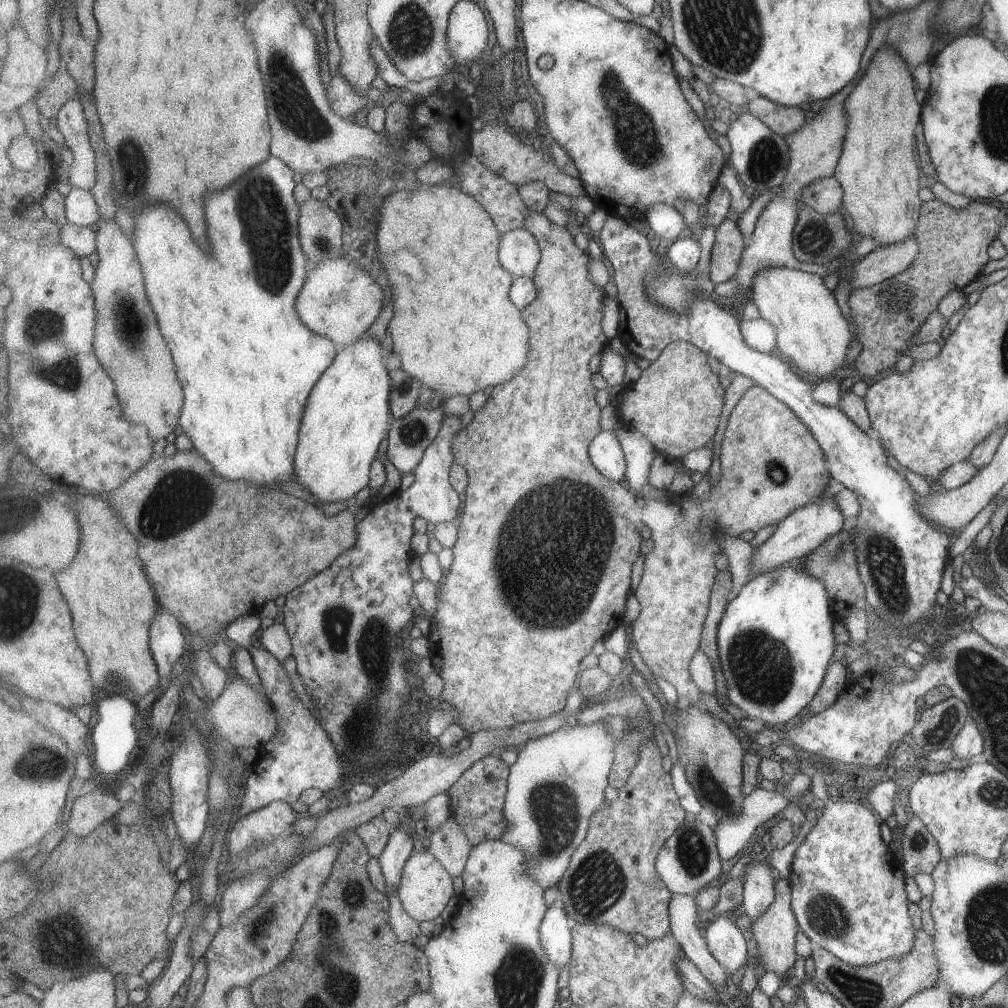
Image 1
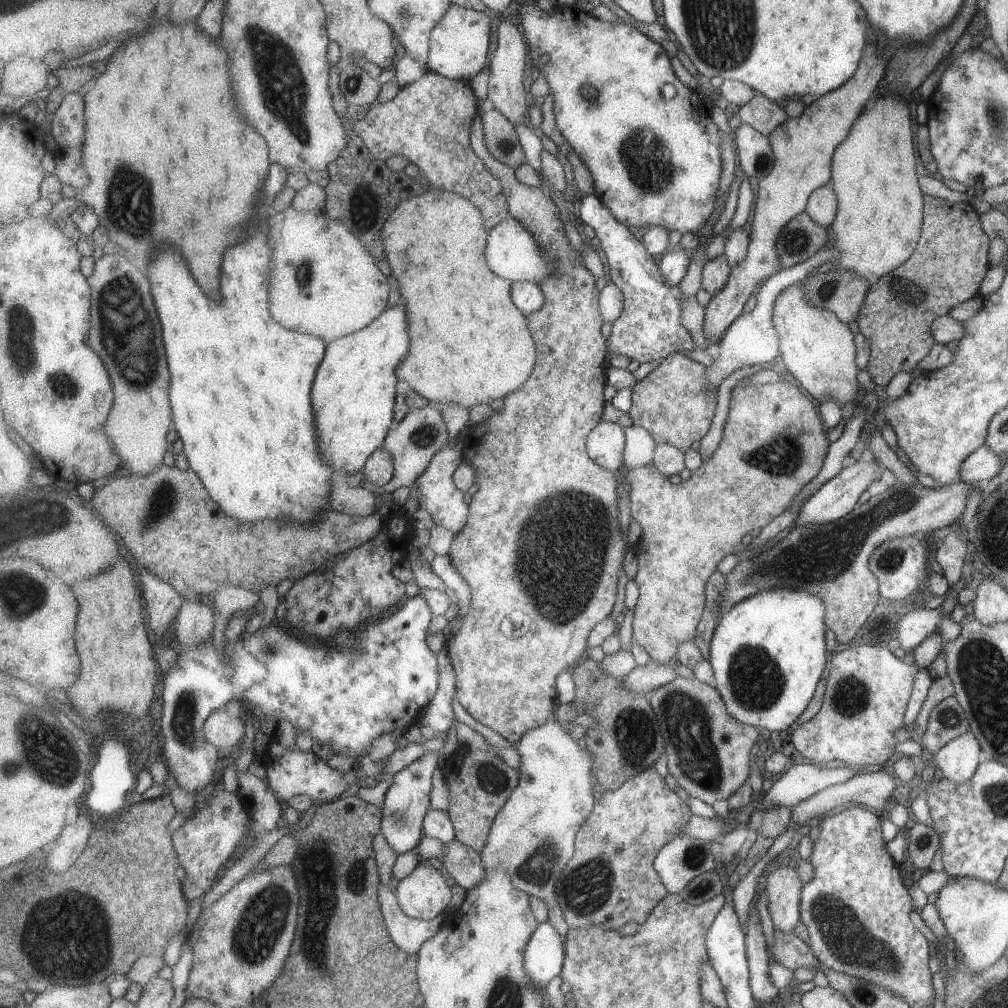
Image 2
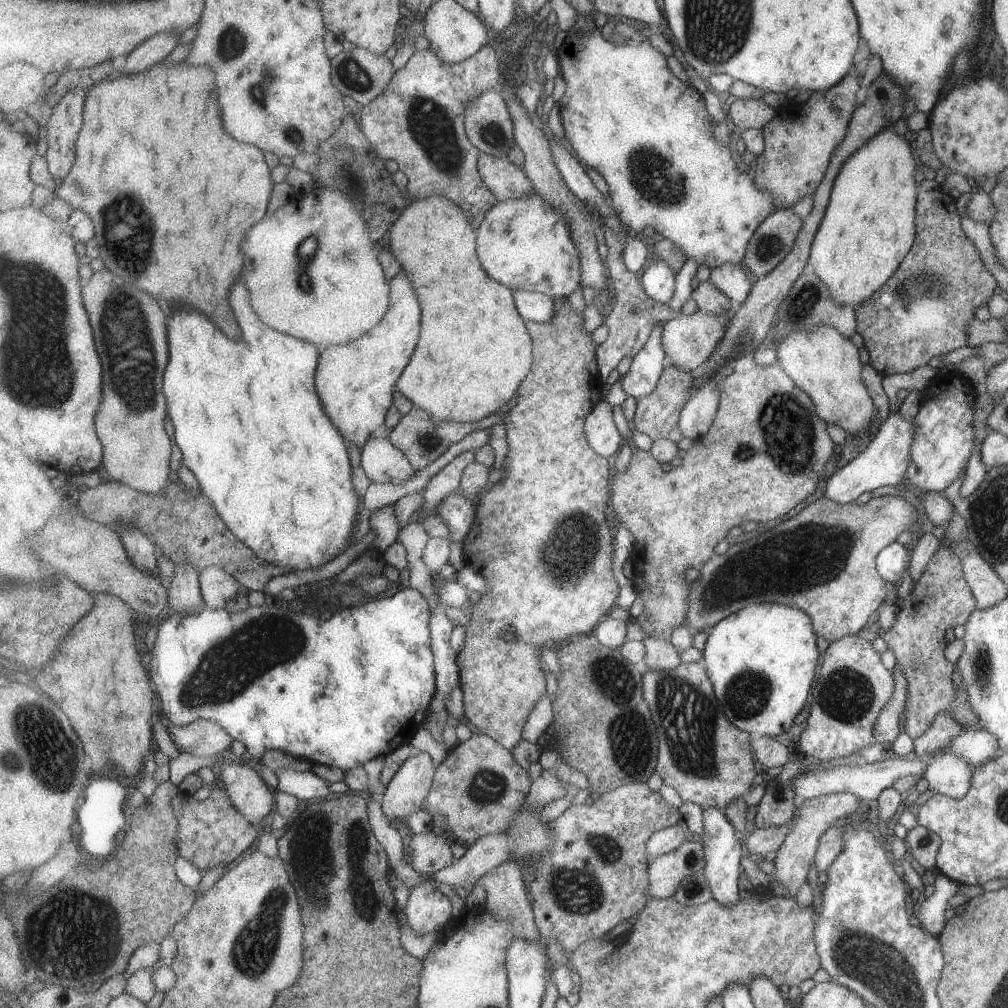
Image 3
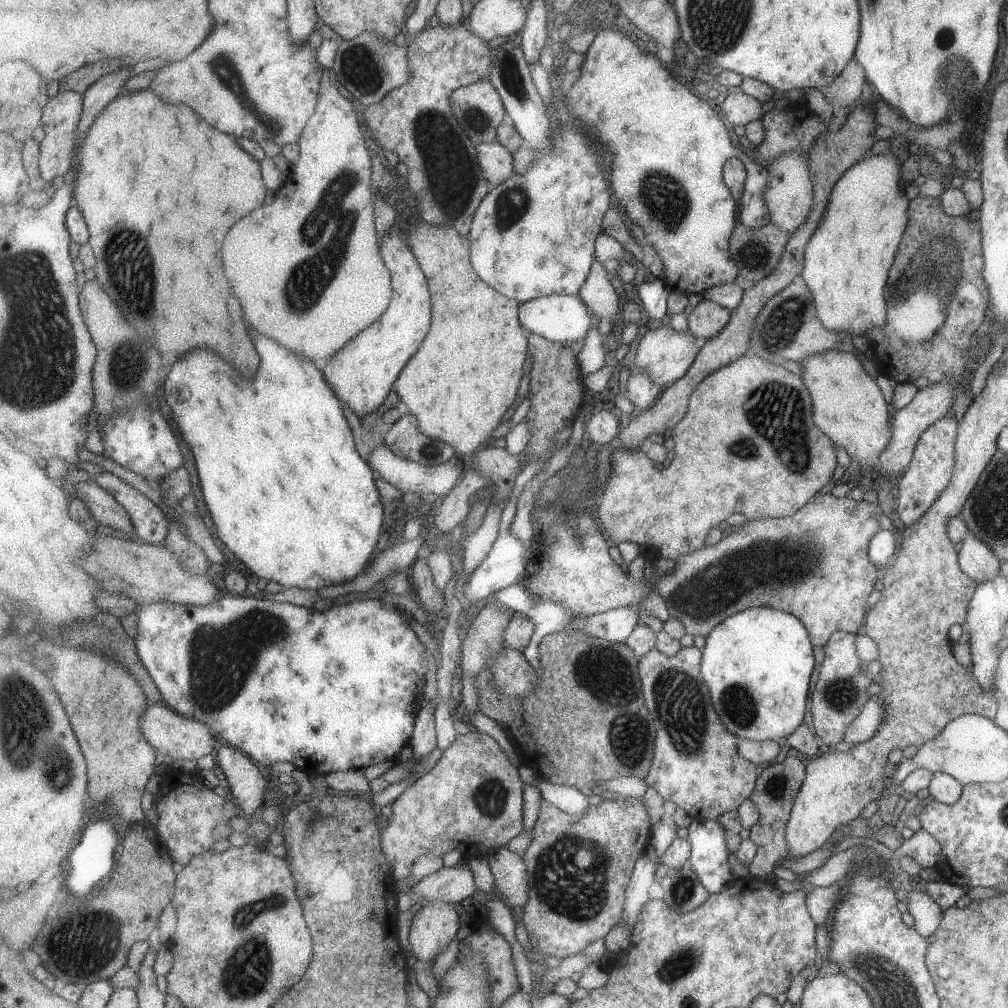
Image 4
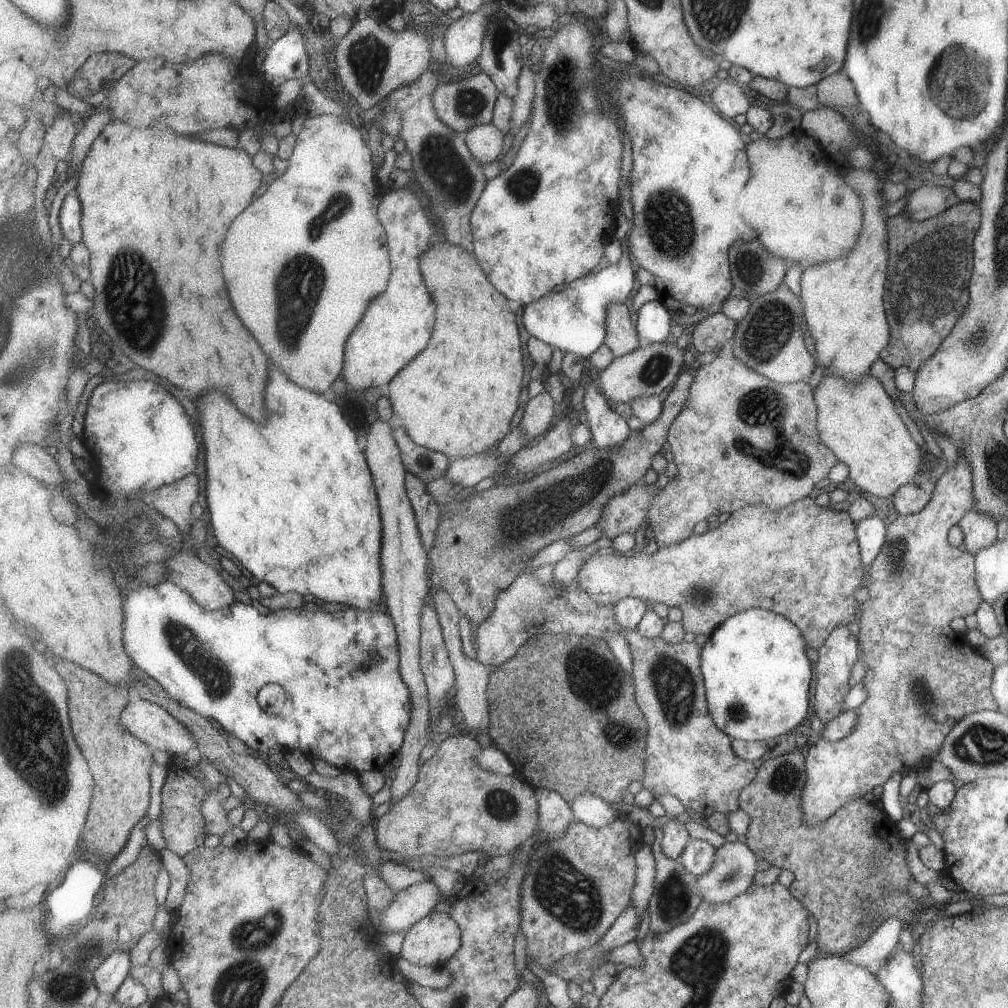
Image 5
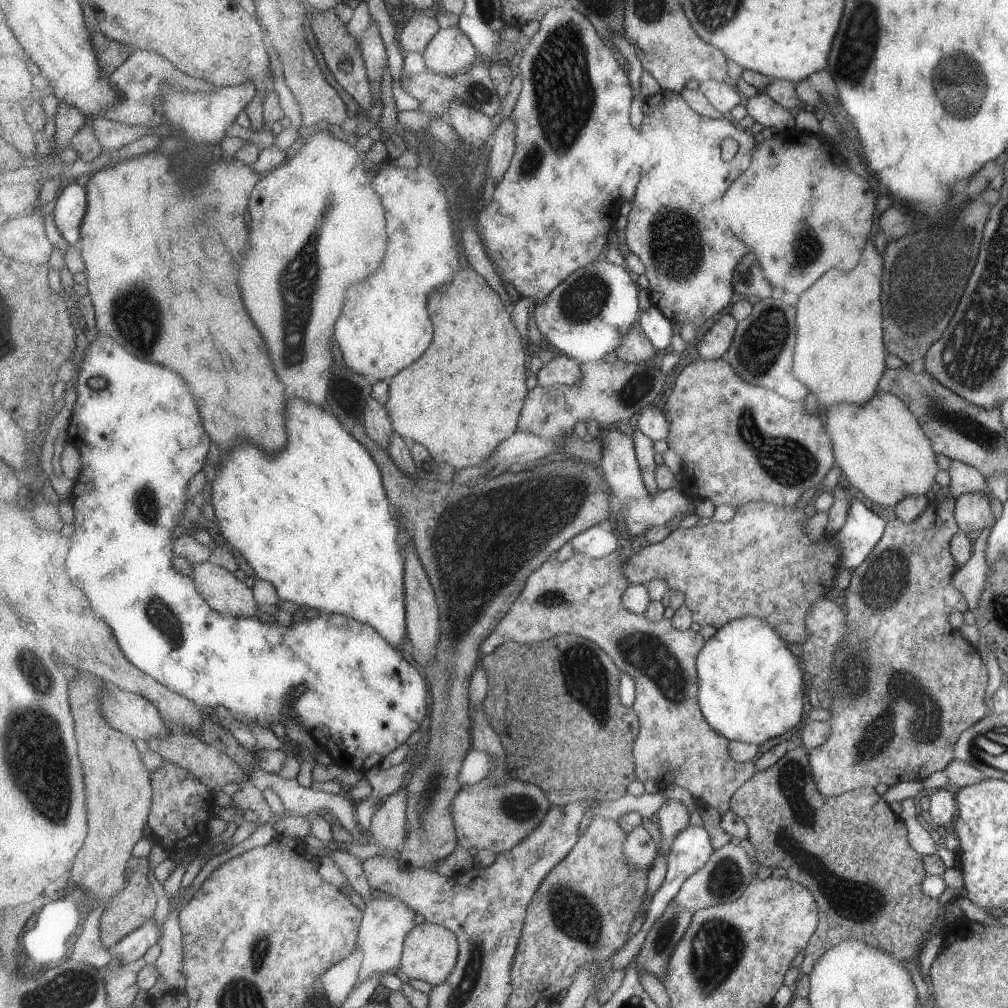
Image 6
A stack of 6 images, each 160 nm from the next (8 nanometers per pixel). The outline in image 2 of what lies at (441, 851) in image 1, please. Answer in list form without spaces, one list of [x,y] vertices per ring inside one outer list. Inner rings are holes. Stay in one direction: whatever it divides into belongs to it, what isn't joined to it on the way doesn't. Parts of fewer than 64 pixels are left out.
[[[457,838],[444,843],[441,862],[455,882],[467,890],[477,886],[486,877],[482,854]]]

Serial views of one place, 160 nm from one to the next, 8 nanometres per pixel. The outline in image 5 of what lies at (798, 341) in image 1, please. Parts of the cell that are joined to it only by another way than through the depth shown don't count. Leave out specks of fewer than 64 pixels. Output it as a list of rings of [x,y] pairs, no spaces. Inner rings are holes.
[[[823,375],[821,381],[813,388],[813,401],[816,402],[816,428],[823,444],[837,456],[838,463],[845,464],[848,478],[861,489],[862,495],[891,498],[897,488],[909,483],[916,477],[921,465],[919,446],[911,440],[907,428],[899,420],[887,390],[879,380],[864,375],[856,381],[847,381],[841,376]]]

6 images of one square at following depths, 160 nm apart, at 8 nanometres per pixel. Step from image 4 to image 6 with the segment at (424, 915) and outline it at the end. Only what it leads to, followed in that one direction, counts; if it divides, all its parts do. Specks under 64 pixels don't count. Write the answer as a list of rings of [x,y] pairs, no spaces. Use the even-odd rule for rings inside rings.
[[[435,923],[418,924],[406,936],[402,963],[398,974],[407,980],[419,979],[433,986],[444,983],[460,955],[460,940],[456,932]]]

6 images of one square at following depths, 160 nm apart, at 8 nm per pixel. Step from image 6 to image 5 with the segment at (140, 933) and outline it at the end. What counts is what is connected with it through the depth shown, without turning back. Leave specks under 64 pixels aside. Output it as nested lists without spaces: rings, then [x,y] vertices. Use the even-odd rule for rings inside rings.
[[[115,951],[108,959],[104,960],[95,970],[95,982],[105,1002],[113,998],[114,994],[130,976],[132,966],[131,951]]]

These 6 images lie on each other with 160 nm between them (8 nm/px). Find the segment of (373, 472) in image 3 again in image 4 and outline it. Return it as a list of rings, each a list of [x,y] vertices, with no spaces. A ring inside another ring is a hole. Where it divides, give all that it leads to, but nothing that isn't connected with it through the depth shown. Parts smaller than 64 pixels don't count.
[[[385,442],[375,447],[367,461],[373,469],[377,470],[381,476],[393,486],[396,486],[407,493],[414,492],[419,496],[427,498],[436,494],[439,494],[439,496],[441,496],[441,494],[448,495],[449,492],[457,486],[455,484],[457,484],[459,474],[464,473],[462,469],[463,466],[458,459],[452,459],[449,463],[437,467],[423,466],[418,462],[413,462],[408,458],[396,455],[387,445],[385,445]]]

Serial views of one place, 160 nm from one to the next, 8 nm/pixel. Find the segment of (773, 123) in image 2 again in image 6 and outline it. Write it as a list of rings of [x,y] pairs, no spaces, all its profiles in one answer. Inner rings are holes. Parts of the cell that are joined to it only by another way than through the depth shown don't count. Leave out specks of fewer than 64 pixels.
[[[716,80],[703,81],[699,84],[699,90],[709,100],[710,104],[722,114],[729,114],[735,106],[745,104],[745,99],[734,84]]]

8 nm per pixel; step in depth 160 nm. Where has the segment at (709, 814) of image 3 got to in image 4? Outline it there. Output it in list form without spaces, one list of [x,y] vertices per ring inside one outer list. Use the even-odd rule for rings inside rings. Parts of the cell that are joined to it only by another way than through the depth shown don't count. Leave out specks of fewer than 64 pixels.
[[[714,819],[693,820],[689,827],[691,865],[709,893],[723,892],[734,881],[727,850],[727,832]]]

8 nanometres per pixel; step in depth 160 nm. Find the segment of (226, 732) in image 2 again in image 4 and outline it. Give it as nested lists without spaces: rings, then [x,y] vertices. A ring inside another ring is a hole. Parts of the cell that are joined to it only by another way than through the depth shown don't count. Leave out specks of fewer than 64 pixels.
[[[151,704],[142,718],[142,730],[145,736],[154,744],[160,757],[168,756],[168,758],[173,760],[197,760],[197,758],[201,758],[205,754],[211,754],[215,750],[215,742],[217,742],[210,724],[182,715],[167,704]]]

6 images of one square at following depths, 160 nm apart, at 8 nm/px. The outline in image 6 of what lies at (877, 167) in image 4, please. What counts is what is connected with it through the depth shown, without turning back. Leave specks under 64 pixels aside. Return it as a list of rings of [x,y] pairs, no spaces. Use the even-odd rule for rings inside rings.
[[[866,240],[864,250],[860,254],[860,262],[849,272],[839,269],[829,269],[824,272],[811,287],[805,289],[795,301],[797,316],[795,321],[795,358],[797,376],[809,384],[809,392],[817,397],[818,411],[822,413],[830,404],[839,401],[863,404],[873,393],[877,392],[877,385],[884,374],[883,341],[881,338],[882,306],[879,306],[879,278],[881,274],[881,256],[873,248],[873,244]]]

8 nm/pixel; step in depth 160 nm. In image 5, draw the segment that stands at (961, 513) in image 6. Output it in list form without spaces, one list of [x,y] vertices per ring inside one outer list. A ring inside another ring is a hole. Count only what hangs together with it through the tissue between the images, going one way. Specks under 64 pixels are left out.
[[[975,508],[962,517],[958,524],[962,533],[962,544],[969,555],[987,549],[996,542],[996,523],[987,516],[976,512]]]

